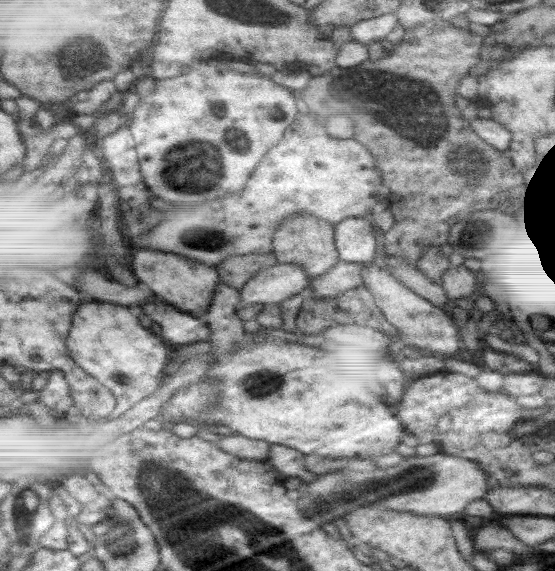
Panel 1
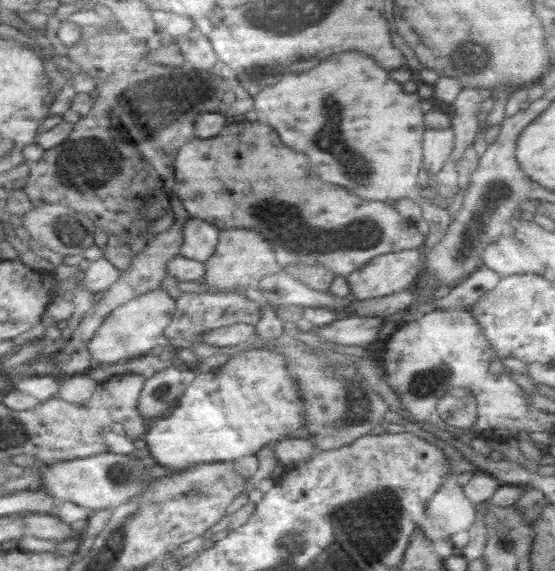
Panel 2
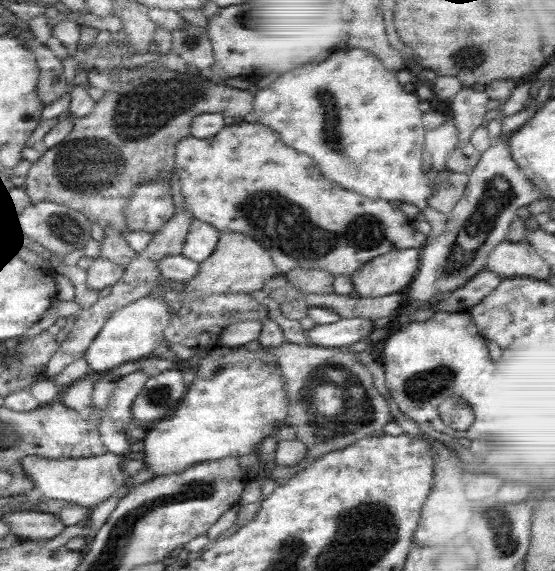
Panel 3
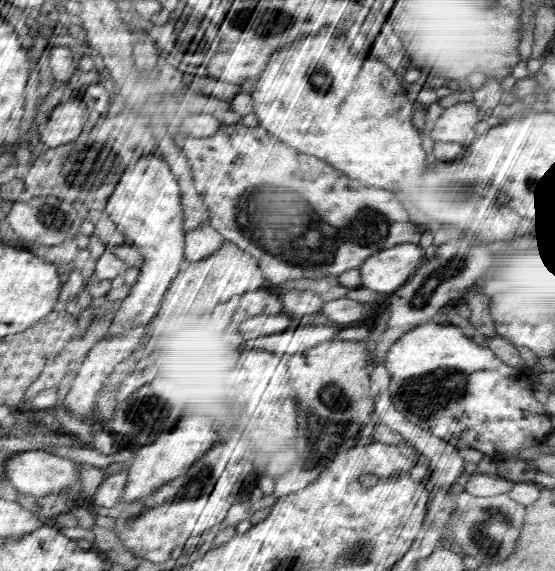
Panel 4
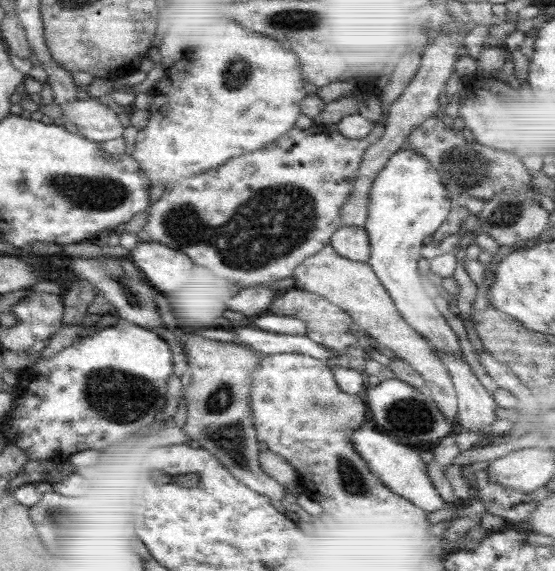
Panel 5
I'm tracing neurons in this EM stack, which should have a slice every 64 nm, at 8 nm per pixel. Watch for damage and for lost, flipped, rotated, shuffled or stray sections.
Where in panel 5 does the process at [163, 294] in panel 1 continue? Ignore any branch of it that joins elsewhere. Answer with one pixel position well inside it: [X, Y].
[169, 271]

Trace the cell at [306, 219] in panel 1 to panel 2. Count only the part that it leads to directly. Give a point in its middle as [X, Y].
[243, 256]

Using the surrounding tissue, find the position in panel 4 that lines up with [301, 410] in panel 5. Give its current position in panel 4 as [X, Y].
[253, 410]

